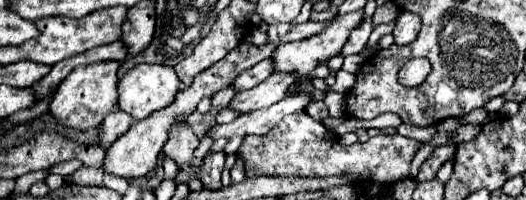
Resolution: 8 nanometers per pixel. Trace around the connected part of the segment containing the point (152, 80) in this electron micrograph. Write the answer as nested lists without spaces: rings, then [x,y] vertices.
[[[137,65],[119,79],[119,109],[135,121],[165,109],[179,91],[179,77],[173,67]]]

